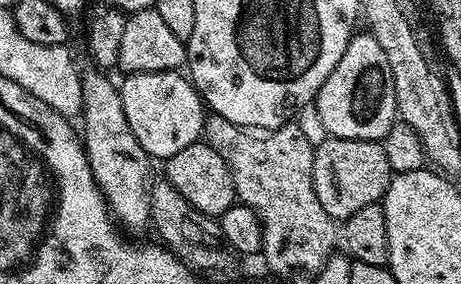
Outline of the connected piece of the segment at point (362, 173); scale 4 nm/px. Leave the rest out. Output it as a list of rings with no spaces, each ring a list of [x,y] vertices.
[[[329,135],[320,145],[315,146],[315,154],[313,155],[313,191],[317,191],[317,203],[321,203],[321,207],[325,207],[325,211],[329,211],[329,215],[334,217],[336,222],[346,221],[349,215],[361,211],[361,207],[380,204],[391,185],[392,176],[389,159],[385,159],[385,151],[378,141],[341,139]]]

